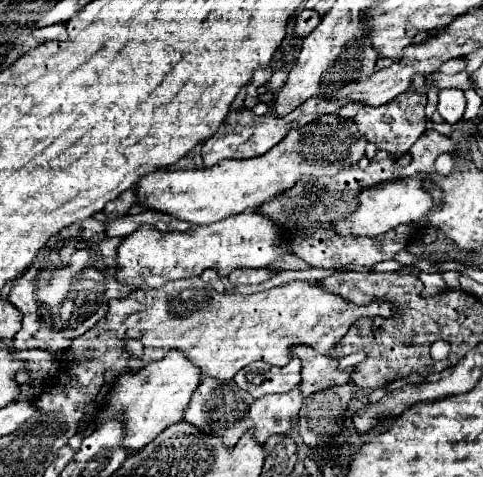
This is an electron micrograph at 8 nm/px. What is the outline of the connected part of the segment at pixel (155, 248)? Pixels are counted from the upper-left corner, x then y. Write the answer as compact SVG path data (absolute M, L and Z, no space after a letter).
M241 213L217 221L217 225L191 227L185 233L161 233L149 225L127 235L117 247L117 281L131 289L159 289L167 281L201 275L205 269L215 269L219 277L227 277L233 269L269 267L285 253L279 245L283 239L277 225L259 213Z

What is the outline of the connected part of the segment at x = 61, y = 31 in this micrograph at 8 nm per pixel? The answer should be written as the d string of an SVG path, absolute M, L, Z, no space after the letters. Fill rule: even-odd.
M51 25L51 27L35 29L33 37L37 41L65 41L67 31L65 31L65 25Z

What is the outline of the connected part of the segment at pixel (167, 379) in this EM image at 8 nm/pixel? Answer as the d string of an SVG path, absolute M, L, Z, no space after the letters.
M173 349L167 353L165 359L149 363L139 373L121 375L121 381L117 381L117 385L104 399L101 413L95 415L96 423L119 415L125 425L125 437L121 441L121 447L129 453L137 453L145 445L149 445L159 433L163 433L167 427L183 419L183 413L199 381L201 381L199 369L191 361L187 361L181 351Z

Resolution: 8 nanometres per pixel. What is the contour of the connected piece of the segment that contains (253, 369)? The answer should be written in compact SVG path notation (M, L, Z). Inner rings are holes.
M255 361L241 369L233 381L253 397L265 397L269 393L285 393L301 383L301 361L295 361L295 373L279 367L271 367L263 361ZM291 377L291 381L289 381Z

